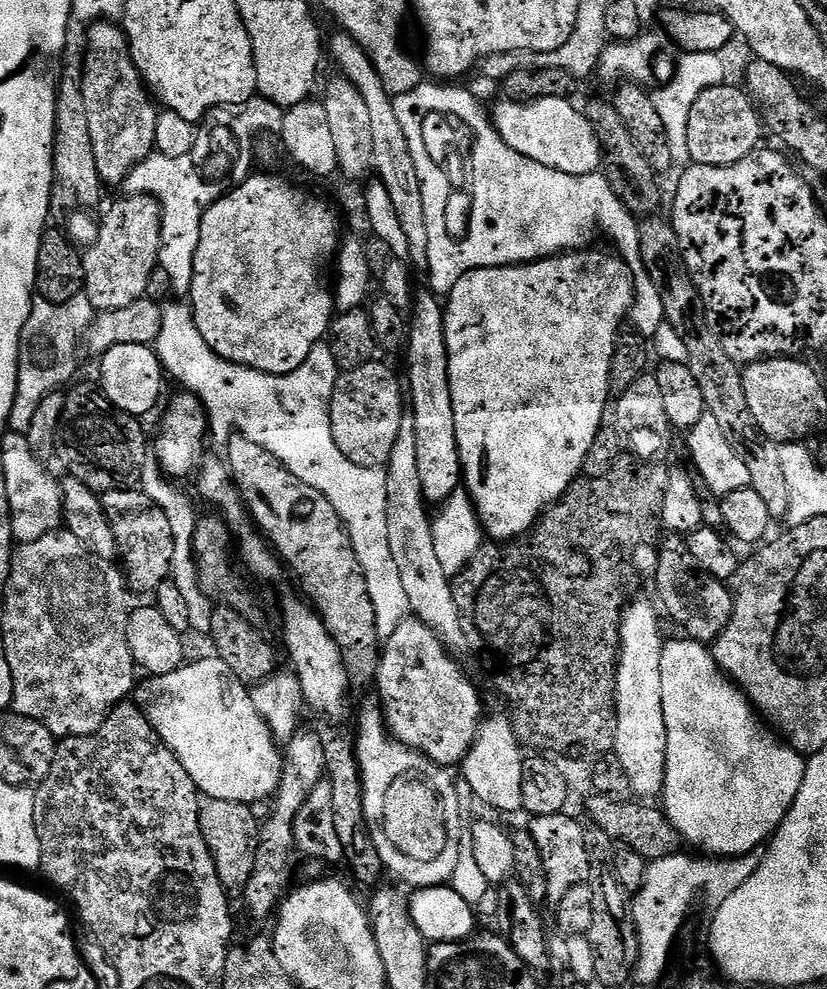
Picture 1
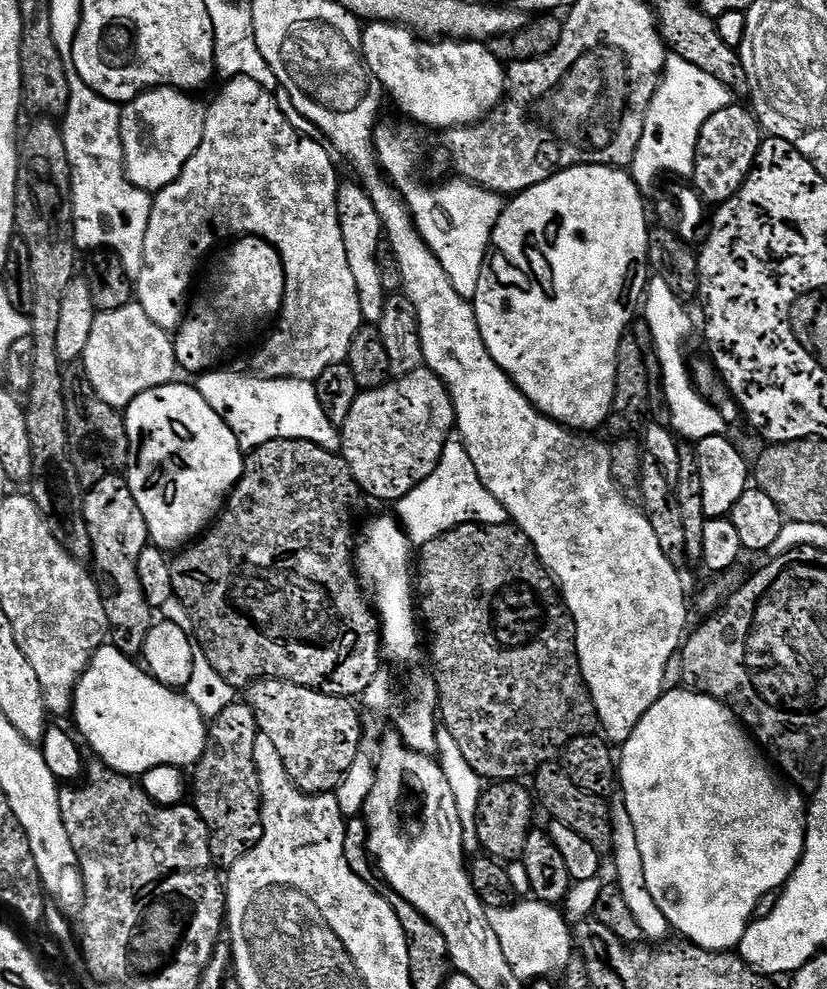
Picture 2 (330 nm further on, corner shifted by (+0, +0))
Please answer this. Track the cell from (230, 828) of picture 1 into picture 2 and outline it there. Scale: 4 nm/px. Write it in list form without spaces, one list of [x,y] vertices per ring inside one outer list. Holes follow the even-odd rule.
[[[247,702],[226,706],[226,710],[211,721],[208,745],[190,776],[190,800],[202,822],[206,822],[212,863],[220,870],[232,868],[264,833],[258,766],[254,766],[257,735],[254,710]]]

